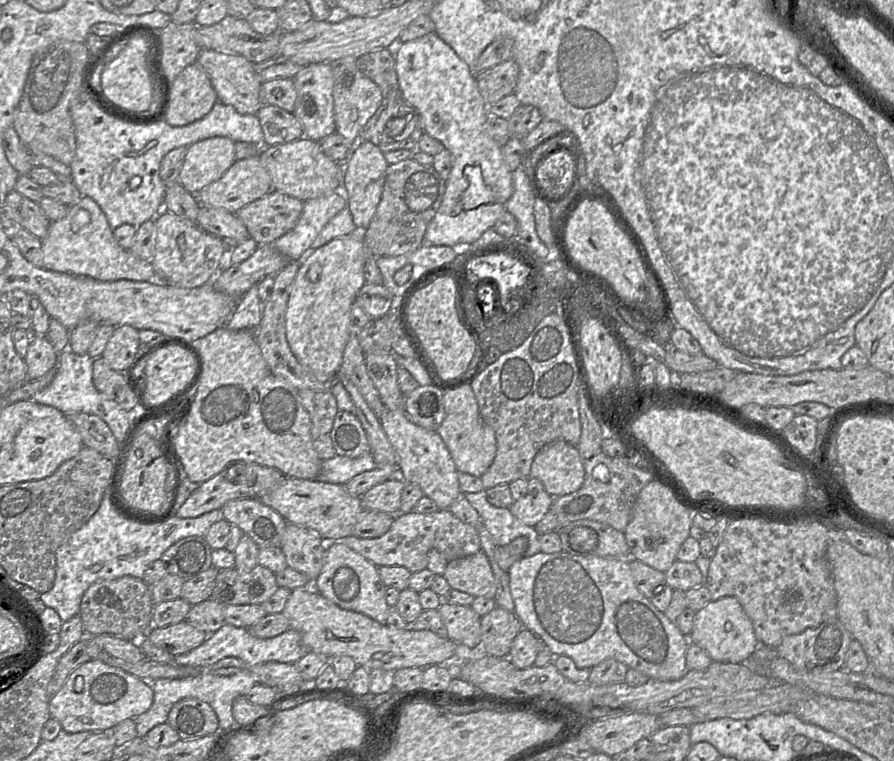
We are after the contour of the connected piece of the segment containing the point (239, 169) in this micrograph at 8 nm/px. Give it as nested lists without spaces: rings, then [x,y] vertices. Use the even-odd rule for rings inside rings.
[[[256,155],[236,160],[217,181],[204,188],[197,199],[202,206],[224,209],[236,214],[244,206],[273,190],[267,169]]]

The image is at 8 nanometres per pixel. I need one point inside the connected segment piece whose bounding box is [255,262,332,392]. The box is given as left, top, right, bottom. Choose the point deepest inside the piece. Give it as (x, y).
(270, 335)

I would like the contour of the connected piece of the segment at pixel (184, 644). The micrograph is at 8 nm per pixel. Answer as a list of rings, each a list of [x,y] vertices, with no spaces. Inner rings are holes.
[[[186,620],[162,628],[153,628],[149,640],[173,656],[181,655],[199,647],[209,636]]]

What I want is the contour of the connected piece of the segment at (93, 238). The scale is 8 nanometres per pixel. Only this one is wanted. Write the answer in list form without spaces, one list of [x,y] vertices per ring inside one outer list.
[[[82,196],[68,207],[67,215],[51,222],[46,236],[41,240],[43,268],[59,273],[87,276],[102,282],[126,279],[170,286],[162,276],[158,275],[151,261],[141,260],[130,250],[124,250],[118,245],[113,234],[114,229],[92,198]]]

